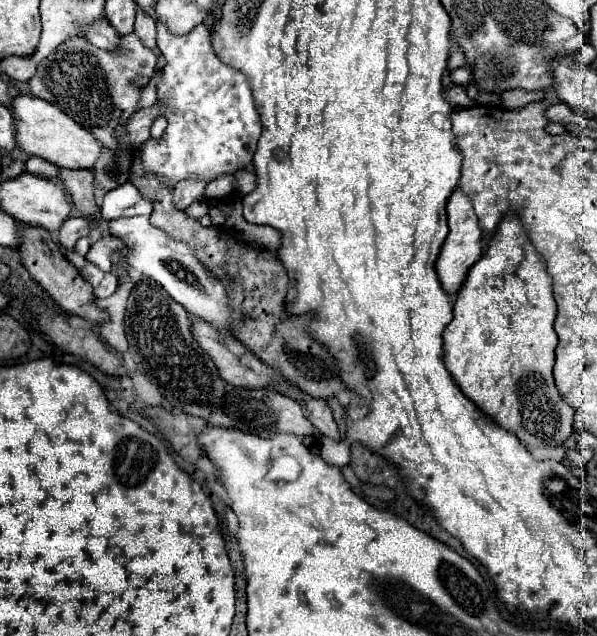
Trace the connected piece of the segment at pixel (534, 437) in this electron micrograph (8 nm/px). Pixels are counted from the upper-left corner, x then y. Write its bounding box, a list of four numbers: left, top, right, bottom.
[443,214,573,448]

